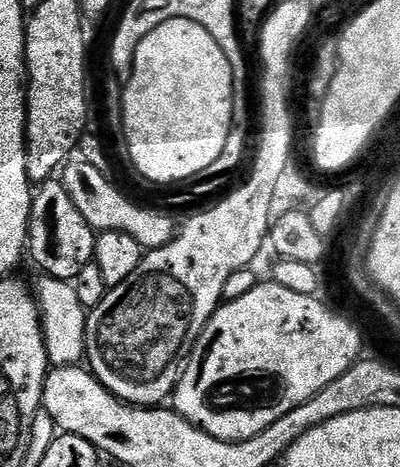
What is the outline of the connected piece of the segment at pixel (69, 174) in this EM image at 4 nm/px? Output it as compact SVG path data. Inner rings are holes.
M77 158L69 161L62 168L62 182L66 193L70 193L70 201L82 213L84 221L92 226L93 232L103 233L105 231L117 231L126 233L134 237L141 247L151 249L154 247L164 247L171 243L176 237L178 230L177 220L172 220L163 210L151 211L148 207L139 207L136 203L131 203L114 184L108 180L109 176L105 172L94 169L86 160Z

